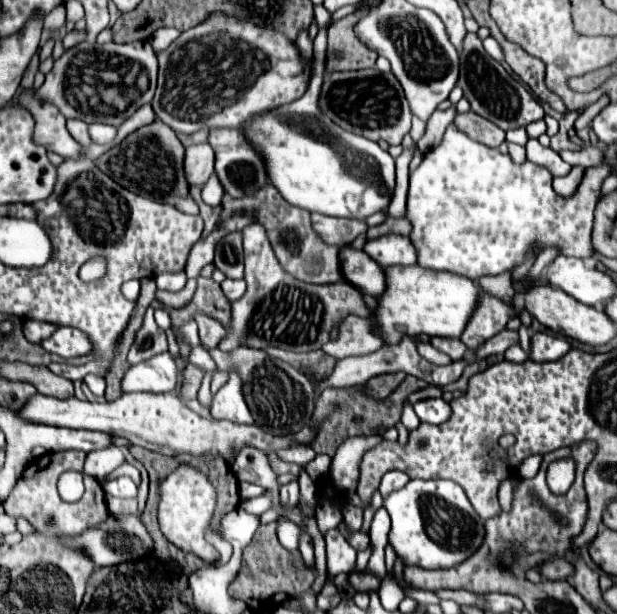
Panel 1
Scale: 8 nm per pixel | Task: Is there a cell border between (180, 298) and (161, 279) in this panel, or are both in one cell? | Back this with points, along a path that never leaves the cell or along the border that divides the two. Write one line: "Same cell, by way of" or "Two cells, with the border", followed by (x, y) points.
Two cells, with the border (157, 289), (167, 290), (170, 292), (179, 292), (187, 284), (187, 279)

